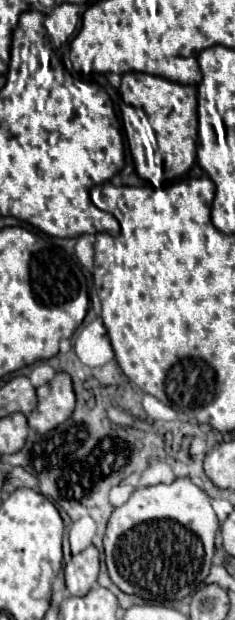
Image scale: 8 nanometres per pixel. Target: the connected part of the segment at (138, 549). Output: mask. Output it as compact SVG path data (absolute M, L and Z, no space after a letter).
M190 478L136 488L128 502L112 512L104 532L108 574L126 594L158 604L180 600L192 594L208 576L218 528L210 496Z

